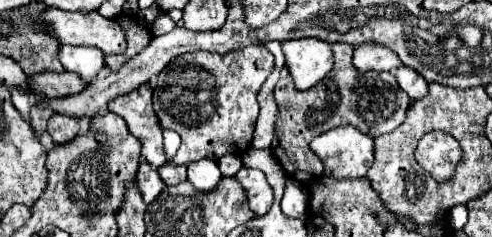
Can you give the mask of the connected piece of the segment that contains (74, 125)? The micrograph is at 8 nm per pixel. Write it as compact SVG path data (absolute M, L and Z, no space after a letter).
M55 113L47 123L47 133L53 137L55 145L63 145L63 143L73 141L79 135L79 129L81 129L79 119L69 117L69 115L61 115L61 113Z

